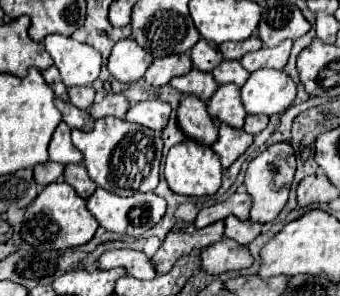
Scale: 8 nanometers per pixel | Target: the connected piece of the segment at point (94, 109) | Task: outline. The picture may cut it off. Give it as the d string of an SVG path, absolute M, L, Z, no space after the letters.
M106 94L100 102L90 106L90 116L98 118L106 118L106 116L116 116L122 118L128 110L128 100L124 94Z

